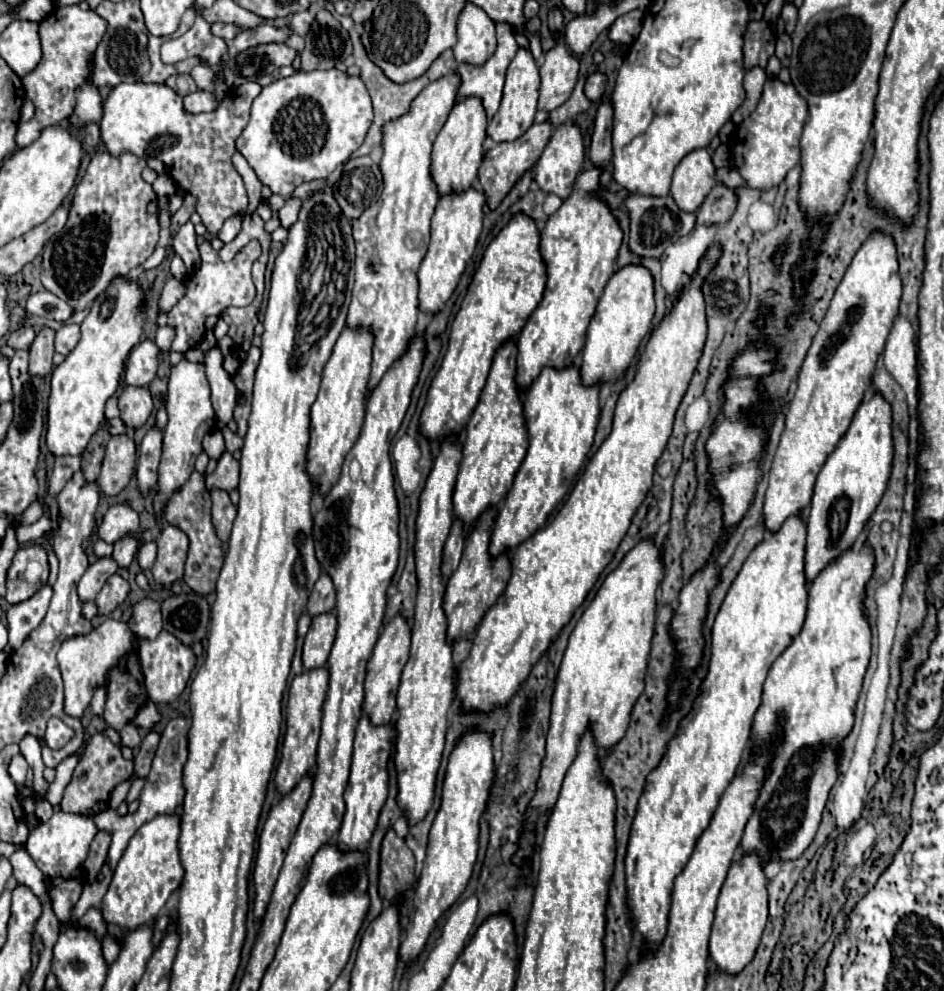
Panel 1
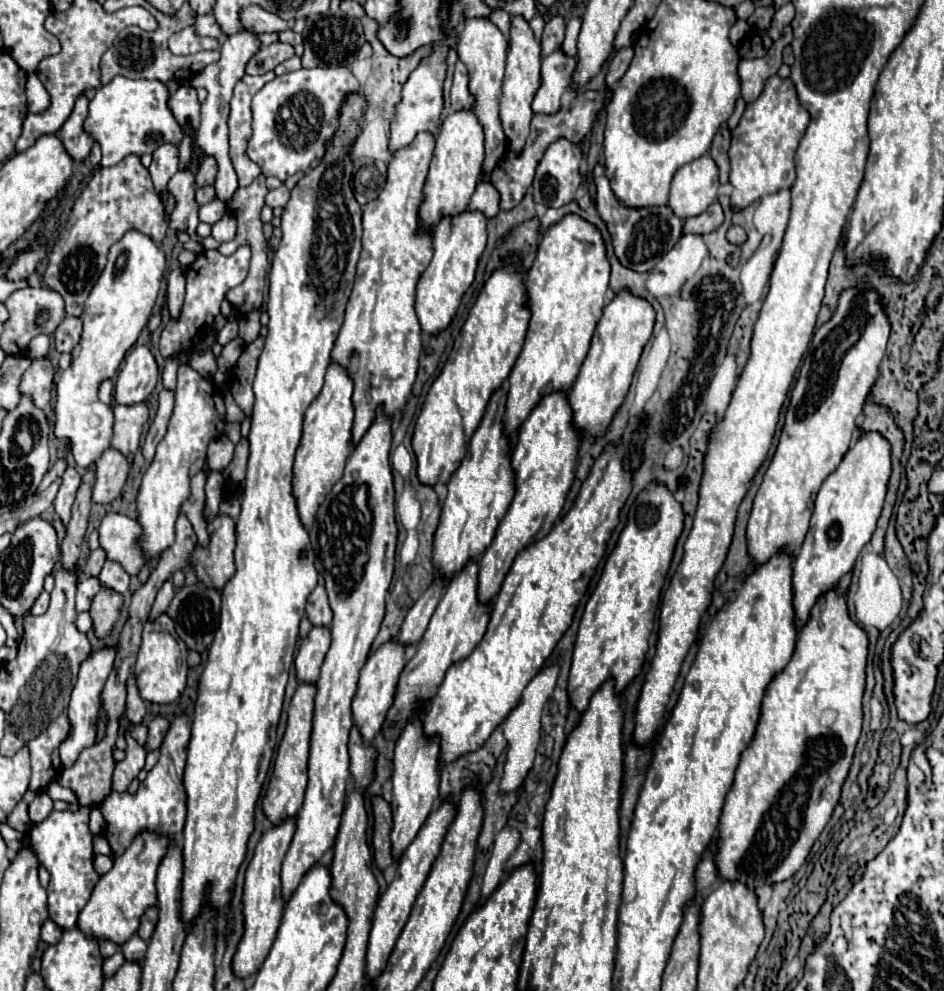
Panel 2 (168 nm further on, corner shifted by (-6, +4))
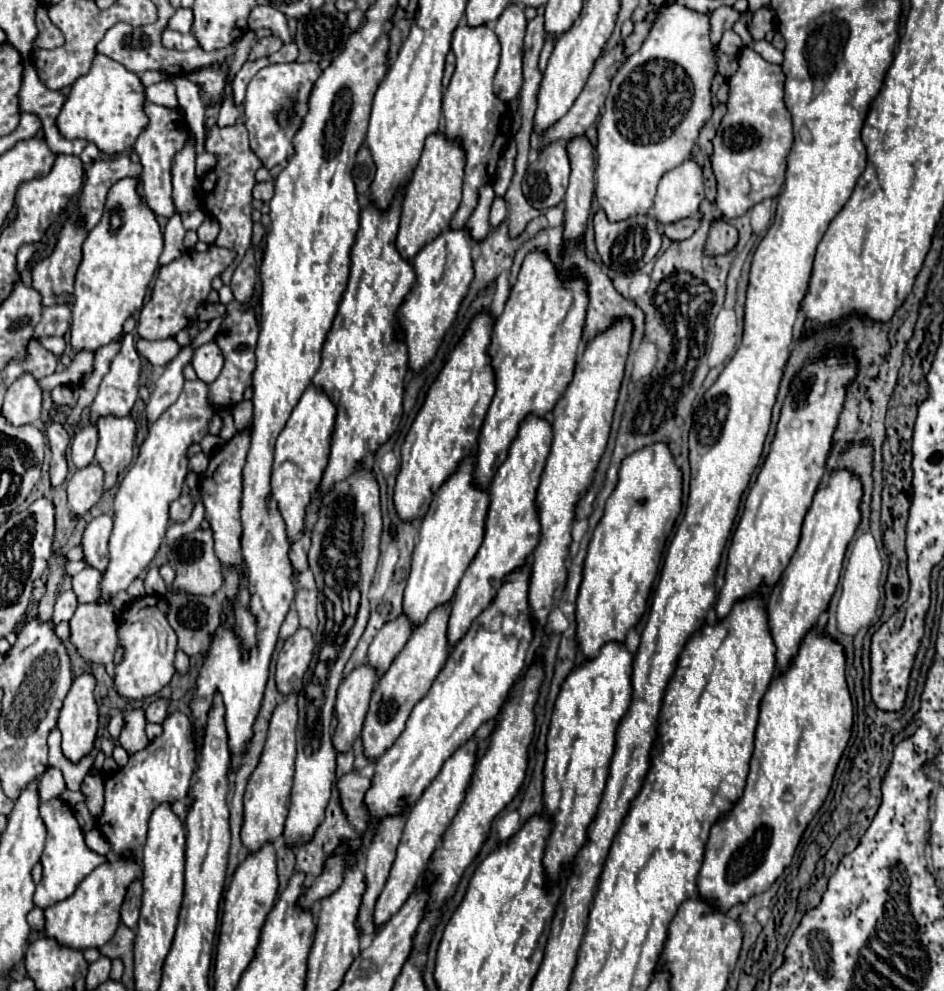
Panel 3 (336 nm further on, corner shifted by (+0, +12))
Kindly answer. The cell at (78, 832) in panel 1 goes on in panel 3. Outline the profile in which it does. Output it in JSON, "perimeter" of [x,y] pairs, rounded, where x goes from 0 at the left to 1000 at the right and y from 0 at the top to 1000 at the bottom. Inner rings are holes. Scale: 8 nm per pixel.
{"perimeter":[[[52,807],[52,809],[46,809],[41,813],[41,819],[43,819],[43,825],[50,834],[50,848],[48,848],[48,858],[46,858],[46,864],[43,864],[43,872],[46,872],[46,888],[39,892],[39,898],[37,898],[37,914],[41,916],[52,916],[52,914],[58,914],[60,910],[73,906],[79,896],[84,894],[84,890],[96,880],[101,878],[103,874],[107,874],[113,866],[111,864],[105,864],[101,860],[96,860],[92,854],[90,854],[90,846],[88,846],[88,838],[84,836],[82,827],[79,827],[79,821],[75,817],[73,811],[65,809],[65,807]]]}

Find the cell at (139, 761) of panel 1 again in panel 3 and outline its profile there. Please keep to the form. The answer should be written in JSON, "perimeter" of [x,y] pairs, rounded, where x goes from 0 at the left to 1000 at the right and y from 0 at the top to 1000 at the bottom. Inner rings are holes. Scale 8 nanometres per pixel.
{"perimeter":[[[166,706],[162,708],[156,716],[154,716],[154,723],[156,723],[156,729],[164,729],[164,731],[171,731],[177,723],[177,706]]]}

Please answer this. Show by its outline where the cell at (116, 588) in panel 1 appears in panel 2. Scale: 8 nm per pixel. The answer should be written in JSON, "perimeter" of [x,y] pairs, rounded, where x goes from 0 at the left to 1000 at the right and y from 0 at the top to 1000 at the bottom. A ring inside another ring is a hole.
{"perimeter":[[[107,595],[94,614],[96,626],[99,626],[99,636],[103,644],[113,644],[118,636],[122,634],[126,620],[130,614],[130,601],[128,599],[113,599],[113,595]]]}

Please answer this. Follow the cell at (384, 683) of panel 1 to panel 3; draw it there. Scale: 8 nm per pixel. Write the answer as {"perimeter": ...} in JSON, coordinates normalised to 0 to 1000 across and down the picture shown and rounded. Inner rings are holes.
{"perimeter":[[[382,670],[361,688],[355,710],[355,723],[359,731],[353,743],[353,753],[359,759],[368,759],[382,741],[399,686],[399,678],[391,670]]]}

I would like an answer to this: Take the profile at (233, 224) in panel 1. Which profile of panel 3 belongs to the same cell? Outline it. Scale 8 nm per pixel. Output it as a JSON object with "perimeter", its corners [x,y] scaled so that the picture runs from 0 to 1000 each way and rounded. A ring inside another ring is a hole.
{"perimeter":[[[217,220],[217,224],[211,228],[209,232],[211,236],[211,242],[213,244],[219,244],[219,246],[226,246],[230,242],[230,236],[232,236],[232,228],[230,228],[230,220]]]}

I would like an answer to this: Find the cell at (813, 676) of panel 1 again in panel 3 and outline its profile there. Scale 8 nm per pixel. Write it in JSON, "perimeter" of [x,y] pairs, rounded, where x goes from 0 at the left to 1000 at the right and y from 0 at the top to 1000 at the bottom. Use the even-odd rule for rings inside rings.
{"perimeter":[[[859,634],[849,646],[846,656],[838,664],[834,676],[821,680],[815,696],[806,706],[806,720],[800,739],[800,757],[793,769],[787,803],[753,836],[747,854],[745,874],[738,886],[743,904],[753,906],[762,918],[770,920],[774,914],[791,910],[798,902],[810,900],[829,882],[829,878],[840,868],[840,862],[855,831],[865,821],[880,797],[882,781],[901,745],[901,735],[904,708],[895,684],[895,654],[878,640]]]}

